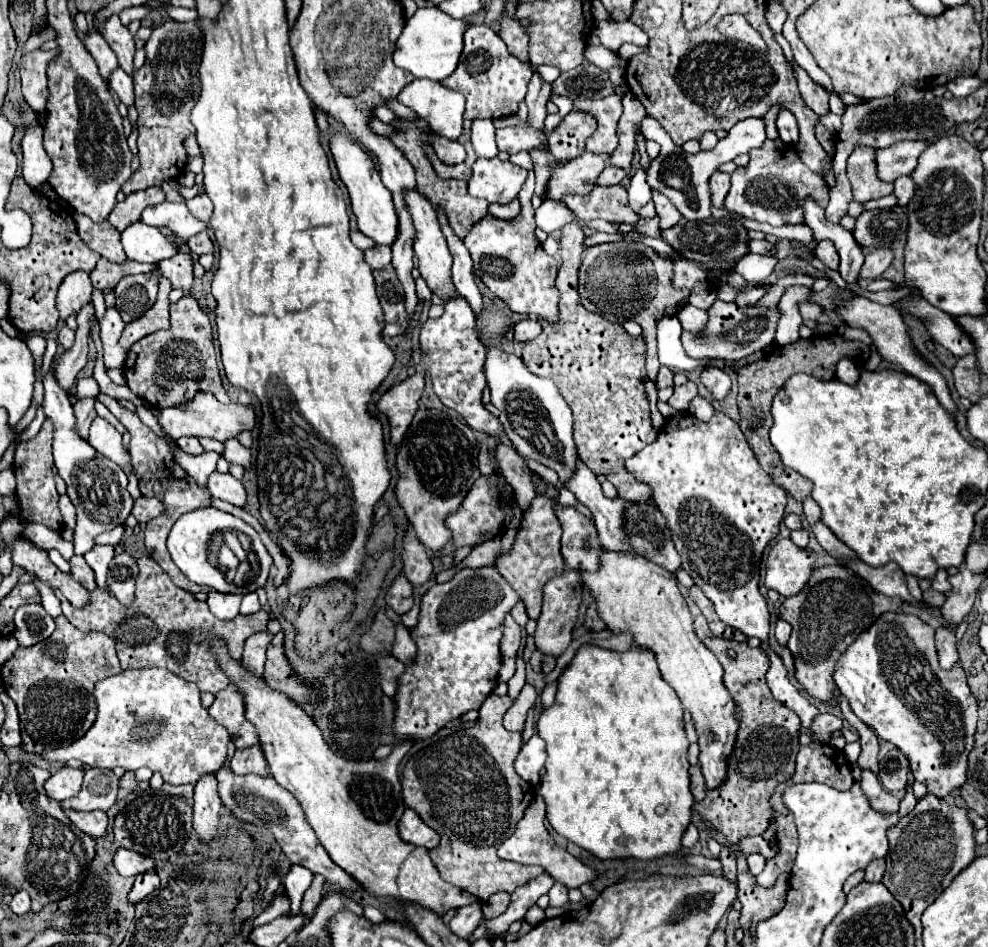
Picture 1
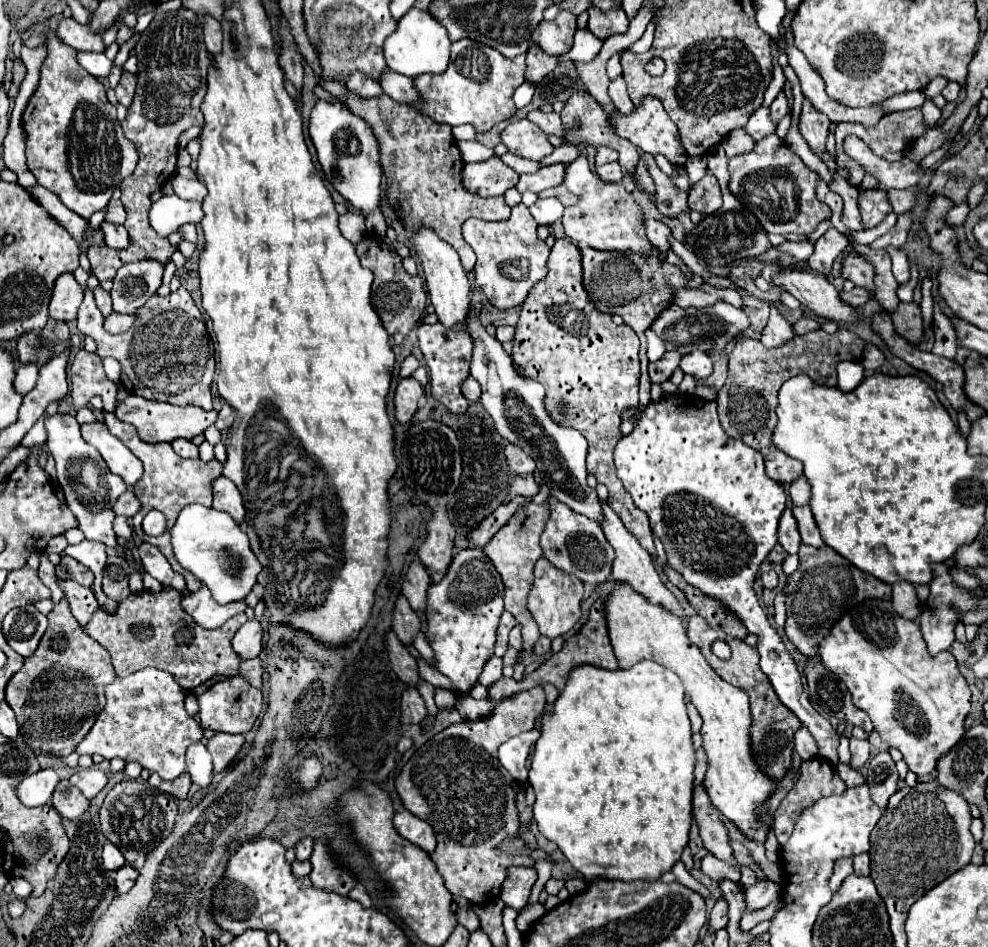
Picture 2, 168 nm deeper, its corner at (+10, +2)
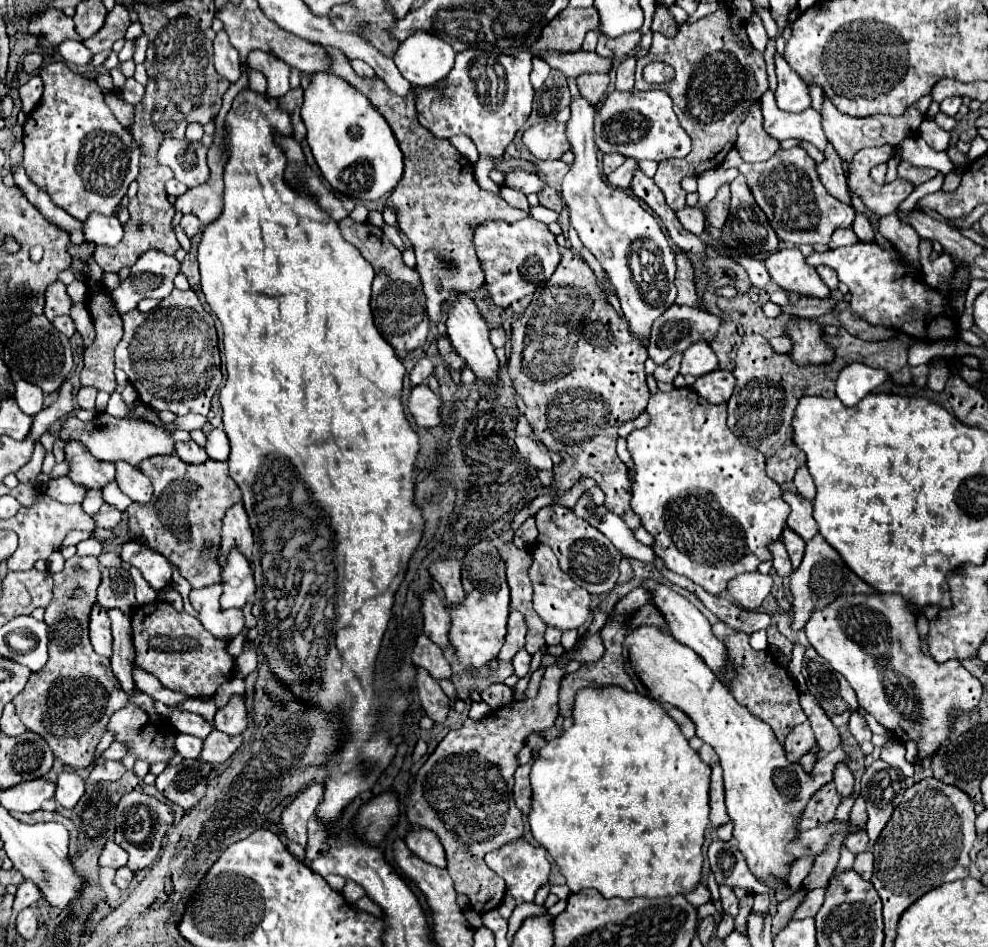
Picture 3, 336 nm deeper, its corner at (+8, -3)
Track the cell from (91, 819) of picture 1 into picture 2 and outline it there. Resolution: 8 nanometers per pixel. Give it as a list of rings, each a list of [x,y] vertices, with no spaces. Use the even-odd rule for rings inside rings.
[[[68,780],[58,782],[58,786],[54,790],[54,796],[52,796],[52,806],[58,810],[58,814],[62,818],[78,820],[82,814],[86,814],[88,804],[90,802]]]

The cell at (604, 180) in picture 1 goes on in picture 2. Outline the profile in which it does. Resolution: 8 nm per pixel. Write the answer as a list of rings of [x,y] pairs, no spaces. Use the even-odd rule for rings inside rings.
[[[604,164],[604,166],[596,166],[596,174],[604,180],[604,182],[620,182],[622,180],[622,170],[620,164]]]

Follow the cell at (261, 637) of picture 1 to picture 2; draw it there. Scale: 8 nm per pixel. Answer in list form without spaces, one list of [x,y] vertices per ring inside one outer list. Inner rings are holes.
[[[240,674],[220,680],[214,686],[210,686],[202,696],[198,696],[198,718],[204,730],[214,732],[226,732],[226,734],[246,734],[252,730],[260,710],[262,710],[262,692],[252,688],[246,678],[240,678]]]

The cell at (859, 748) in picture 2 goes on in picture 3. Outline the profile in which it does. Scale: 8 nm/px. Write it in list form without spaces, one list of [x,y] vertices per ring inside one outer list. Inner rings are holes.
[[[854,711],[852,717],[850,717],[850,721],[848,721],[848,729],[850,729],[852,737],[860,743],[860,749],[864,751],[864,755],[870,755],[872,749],[874,749],[874,745],[872,745],[872,733],[868,729],[868,723],[866,723],[864,715],[858,713],[858,711]]]

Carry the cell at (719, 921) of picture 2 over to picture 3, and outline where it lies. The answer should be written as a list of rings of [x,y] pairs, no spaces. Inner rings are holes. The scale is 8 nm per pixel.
[[[720,885],[720,895],[722,895],[722,897],[720,897],[720,903],[722,903],[724,913],[736,917],[736,915],[738,915],[738,899],[736,899],[736,895],[734,895],[734,889]]]

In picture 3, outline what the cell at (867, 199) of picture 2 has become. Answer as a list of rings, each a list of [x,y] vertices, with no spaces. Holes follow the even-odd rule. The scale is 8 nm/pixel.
[[[890,147],[878,149],[862,149],[854,155],[854,161],[848,167],[848,187],[850,191],[862,199],[866,207],[870,207],[878,217],[890,215],[896,207],[914,191],[912,183],[906,179],[896,179],[888,185],[876,185],[870,177],[870,169],[878,163],[888,161]]]

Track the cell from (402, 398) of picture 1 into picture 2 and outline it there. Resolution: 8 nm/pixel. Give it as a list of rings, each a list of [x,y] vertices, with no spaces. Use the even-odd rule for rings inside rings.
[[[404,378],[398,382],[396,392],[394,392],[394,410],[396,410],[396,420],[400,424],[406,424],[412,414],[418,408],[418,400],[424,396],[424,388],[418,380],[414,378]]]

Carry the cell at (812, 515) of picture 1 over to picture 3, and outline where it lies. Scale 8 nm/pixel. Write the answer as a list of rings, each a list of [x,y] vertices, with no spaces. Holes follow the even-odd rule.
[[[806,465],[796,471],[794,485],[800,491],[800,495],[804,495],[804,499],[812,501],[816,497],[816,485],[814,485],[814,479],[812,479],[812,475],[810,475],[810,471],[808,471]]]

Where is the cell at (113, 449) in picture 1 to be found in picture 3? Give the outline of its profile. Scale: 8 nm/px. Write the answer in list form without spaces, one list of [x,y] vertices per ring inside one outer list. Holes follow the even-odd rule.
[[[116,461],[116,469],[116,481],[132,501],[148,503],[152,499],[152,483],[138,467],[132,467],[124,461]]]

